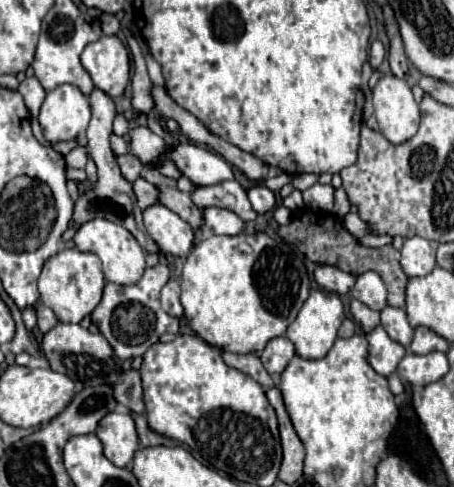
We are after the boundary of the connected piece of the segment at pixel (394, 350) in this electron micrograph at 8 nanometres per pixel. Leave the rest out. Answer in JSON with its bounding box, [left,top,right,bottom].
[367,326,407,376]

